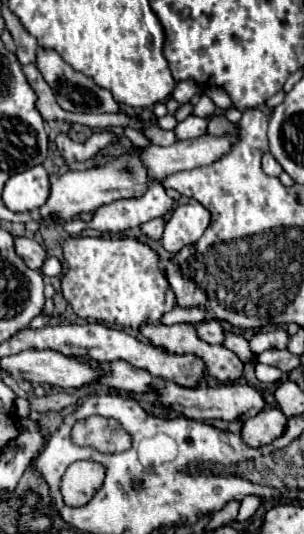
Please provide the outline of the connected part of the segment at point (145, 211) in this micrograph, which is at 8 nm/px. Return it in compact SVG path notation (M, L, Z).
M160 182L152 184L150 190L140 198L130 200L116 200L112 204L100 206L92 220L86 222L81 219L73 219L64 222L63 228L69 235L78 235L82 230L91 228L100 232L120 232L134 226L140 226L152 218L166 216L174 210L174 200L166 194L164 186Z

